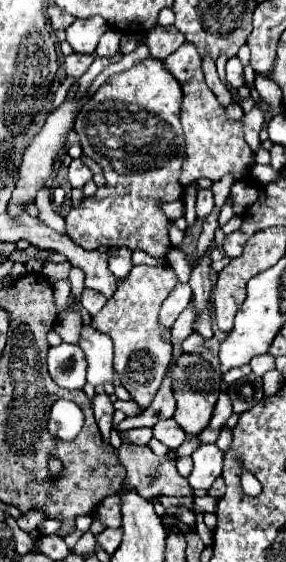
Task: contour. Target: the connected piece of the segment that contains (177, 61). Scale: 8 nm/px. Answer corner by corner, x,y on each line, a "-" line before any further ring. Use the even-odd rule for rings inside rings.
188,41
182,43
172,55
168,55
162,61
164,67
182,85
182,93
184,93
184,101
182,101
182,109
180,109
180,121
182,121
182,129
184,129
186,155
188,155
186,163
184,163
184,171
180,175
180,183
184,187
200,177
218,181
226,173
234,173
236,179
246,179
248,165
252,159
252,149
244,141
242,119
234,121
226,115
226,109
222,107
222,103
216,99
216,95
204,83
200,61
202,59
200,59
196,47
192,47
192,43
188,43

